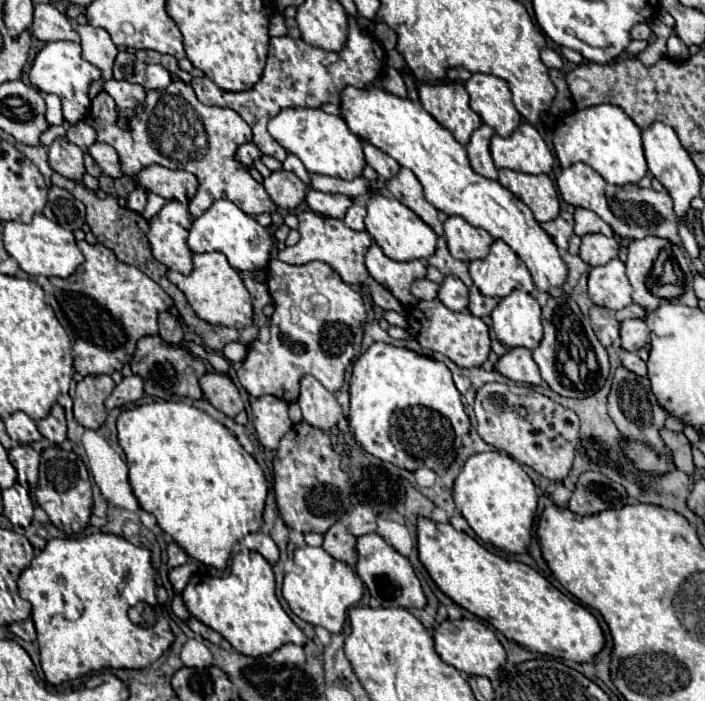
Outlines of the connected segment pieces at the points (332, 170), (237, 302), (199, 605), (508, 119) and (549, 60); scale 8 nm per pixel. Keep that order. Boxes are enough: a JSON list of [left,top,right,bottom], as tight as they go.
[[269,109,367,181],[167,253,253,329],[181,549,307,657],[465,73,521,137],[541,47,563,69]]

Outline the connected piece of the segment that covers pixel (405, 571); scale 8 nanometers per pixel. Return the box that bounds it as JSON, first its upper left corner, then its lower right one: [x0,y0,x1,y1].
[355,533,427,609]

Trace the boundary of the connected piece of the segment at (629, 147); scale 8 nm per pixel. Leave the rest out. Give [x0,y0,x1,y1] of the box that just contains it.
[553,103,647,185]

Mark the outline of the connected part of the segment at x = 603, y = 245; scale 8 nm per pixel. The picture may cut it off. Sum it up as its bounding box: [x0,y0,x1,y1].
[581,233,619,267]

